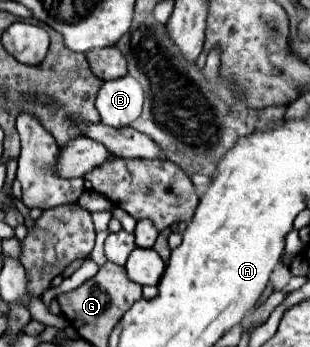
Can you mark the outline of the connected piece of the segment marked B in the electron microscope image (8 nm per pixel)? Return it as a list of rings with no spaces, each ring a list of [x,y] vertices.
[[[123,76],[115,80],[107,80],[99,92],[95,102],[101,122],[113,128],[129,126],[137,116],[141,116],[143,108],[143,88],[133,76]]]

